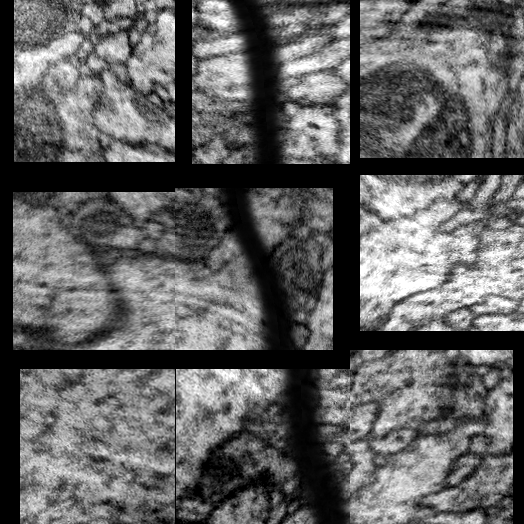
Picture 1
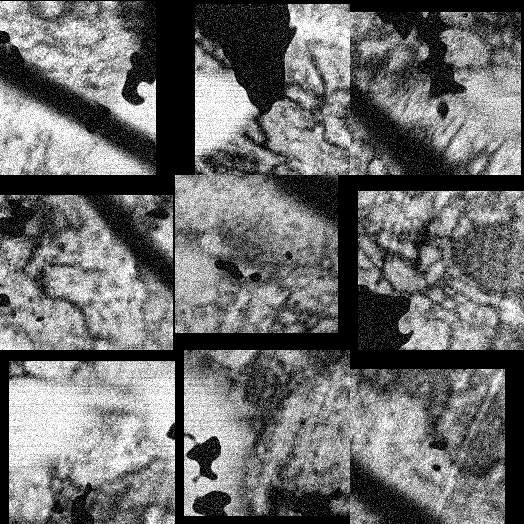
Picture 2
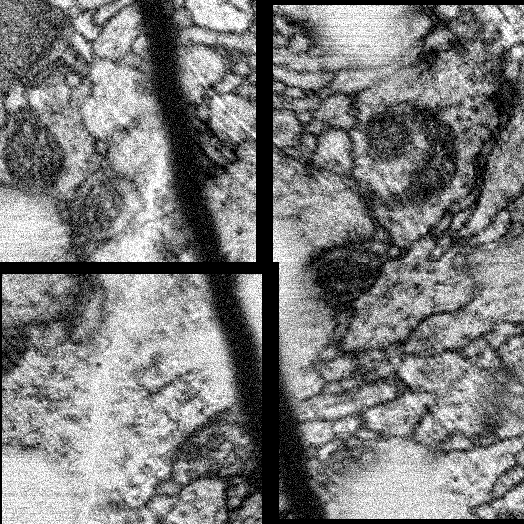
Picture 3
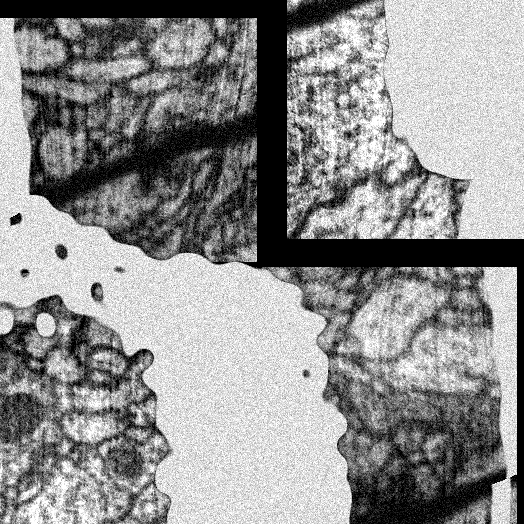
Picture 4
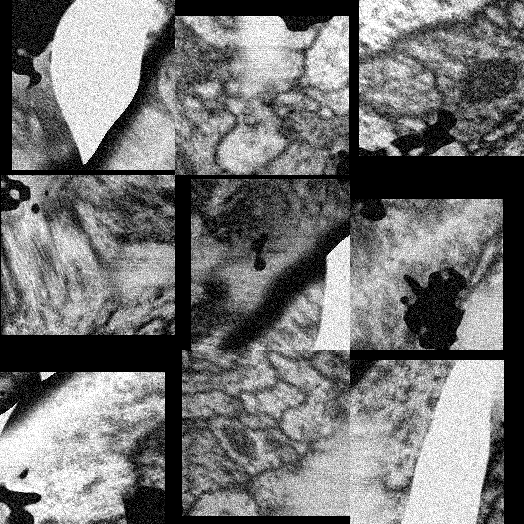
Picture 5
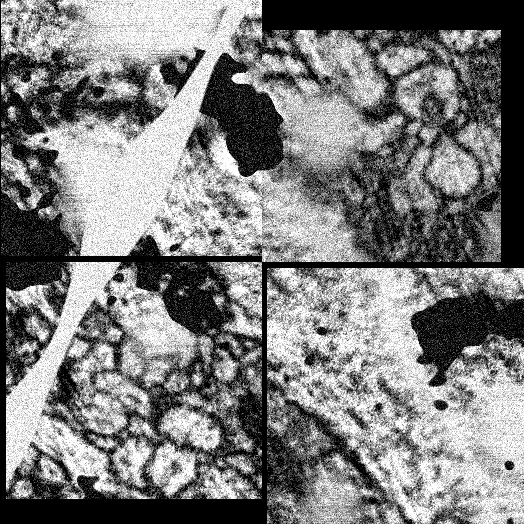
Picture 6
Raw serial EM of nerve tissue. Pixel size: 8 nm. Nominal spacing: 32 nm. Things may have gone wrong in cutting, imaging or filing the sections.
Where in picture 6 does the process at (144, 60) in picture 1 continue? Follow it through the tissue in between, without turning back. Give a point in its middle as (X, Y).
(337, 60)

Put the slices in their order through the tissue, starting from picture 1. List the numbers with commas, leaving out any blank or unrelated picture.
1, 2, 3, 4, 5, 6

